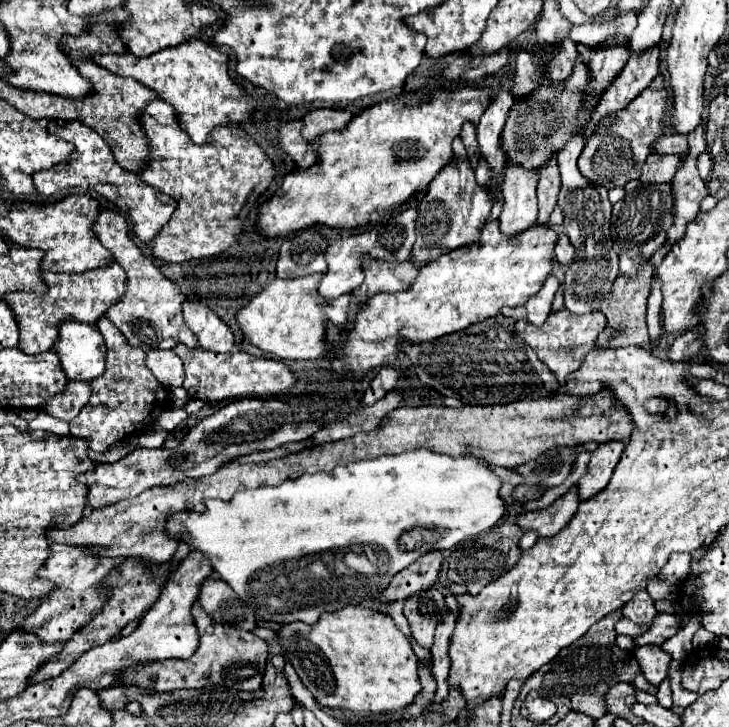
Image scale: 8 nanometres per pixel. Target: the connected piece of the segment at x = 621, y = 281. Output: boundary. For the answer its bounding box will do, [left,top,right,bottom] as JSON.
[596,263,654,349]

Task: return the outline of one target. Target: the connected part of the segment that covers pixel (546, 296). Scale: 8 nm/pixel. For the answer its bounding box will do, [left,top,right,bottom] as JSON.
[508,275,560,325]

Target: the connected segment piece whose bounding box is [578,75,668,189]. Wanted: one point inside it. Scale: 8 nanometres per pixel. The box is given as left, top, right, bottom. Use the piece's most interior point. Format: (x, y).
(614, 155)

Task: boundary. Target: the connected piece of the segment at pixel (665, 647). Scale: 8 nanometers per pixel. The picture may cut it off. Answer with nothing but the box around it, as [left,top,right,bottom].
[662,613,700,661]

